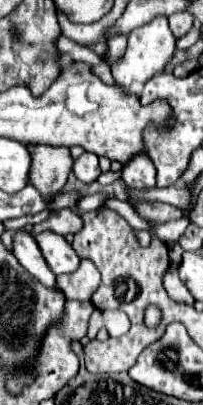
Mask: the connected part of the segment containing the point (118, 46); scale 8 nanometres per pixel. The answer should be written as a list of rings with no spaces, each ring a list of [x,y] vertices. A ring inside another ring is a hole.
[[[113,35],[113,37],[107,41],[107,45],[109,45],[107,65],[111,65],[117,57],[123,55],[123,51],[125,51],[125,47],[127,47],[127,37],[125,37],[125,35]]]

